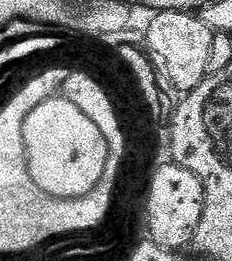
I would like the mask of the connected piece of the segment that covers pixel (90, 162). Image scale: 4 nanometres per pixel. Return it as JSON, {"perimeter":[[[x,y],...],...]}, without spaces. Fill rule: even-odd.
{"perimeter":[[[52,96],[45,104],[33,108],[33,112],[23,119],[23,139],[29,172],[37,188],[49,196],[80,198],[97,188],[109,159],[109,148],[97,125],[69,100]]]}

